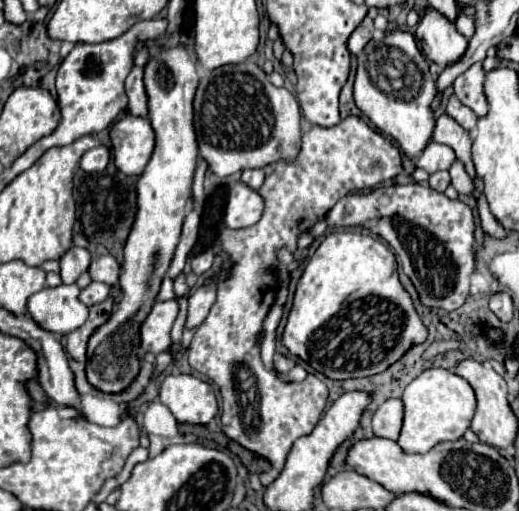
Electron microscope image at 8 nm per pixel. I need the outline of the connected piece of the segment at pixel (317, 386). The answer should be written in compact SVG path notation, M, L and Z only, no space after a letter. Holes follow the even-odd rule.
M349 116L331 128L311 126L311 130L301 136L301 150L299 150L297 158L293 162L277 160L273 166L273 172L265 178L265 182L259 190L259 194L265 202L265 210L263 210L261 220L257 224L245 228L245 230L223 228L219 232L221 250L225 254L229 254L233 266L231 266L231 272L227 274L227 278L217 282L217 302L213 304L209 316L197 328L197 332L191 340L189 366L195 372L205 374L215 384L219 384L219 390L223 396L223 414L221 414L223 432L231 440L241 444L243 448L267 458L277 472L283 470L285 458L287 458L293 442L297 438L309 436L313 432L313 428L317 426L317 422L325 410L327 396L329 396L325 382L321 382L315 374L307 374L307 378L303 382L297 382L297 384L289 382L287 384L287 382L281 382L273 372L265 370L265 366L261 362L257 340L259 340L259 334L263 330L263 320L275 302L275 294L277 294L277 286L279 286L279 278L275 272L279 266L277 250L287 248L291 254L295 254L299 234L311 230L315 222L323 220L325 214L335 206L335 202L341 196L345 196L349 192L371 190L379 184L393 180L401 172L401 164L403 164L401 150L391 140L383 138L379 132L369 128L359 116ZM239 364L249 368L249 372L253 376L251 384L245 384L235 376L235 368Z

